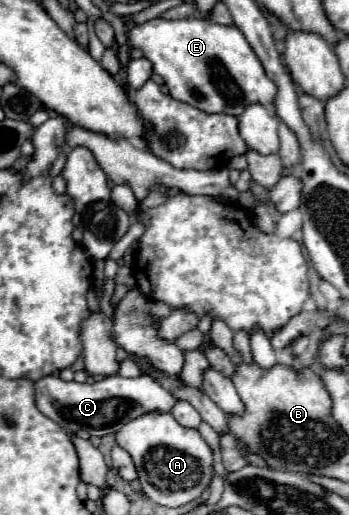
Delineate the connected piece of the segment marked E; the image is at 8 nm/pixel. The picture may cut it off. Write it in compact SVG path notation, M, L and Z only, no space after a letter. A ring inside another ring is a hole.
M156 17L128 31L128 41L152 63L152 71L164 79L174 99L206 113L240 115L246 105L268 105L276 97L276 85L266 77L262 63L236 25L218 25L206 19Z

